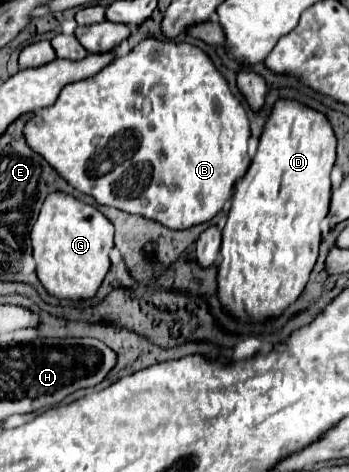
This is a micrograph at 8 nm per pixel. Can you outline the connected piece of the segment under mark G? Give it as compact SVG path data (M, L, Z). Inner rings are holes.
M53 193L45 199L41 213L31 227L31 245L37 263L37 279L45 291L55 299L85 301L97 295L109 271L113 225L95 207L65 193Z

